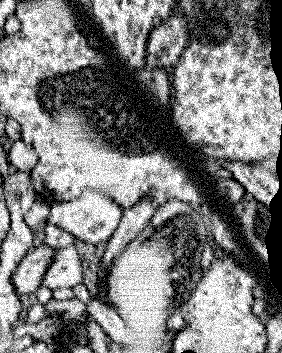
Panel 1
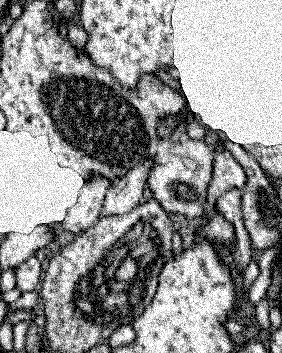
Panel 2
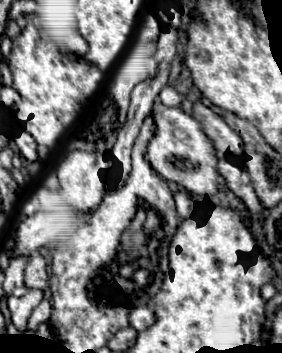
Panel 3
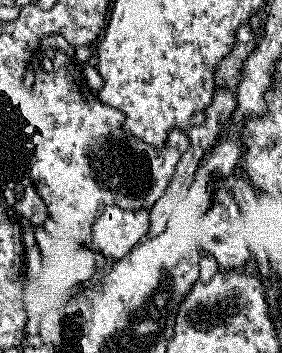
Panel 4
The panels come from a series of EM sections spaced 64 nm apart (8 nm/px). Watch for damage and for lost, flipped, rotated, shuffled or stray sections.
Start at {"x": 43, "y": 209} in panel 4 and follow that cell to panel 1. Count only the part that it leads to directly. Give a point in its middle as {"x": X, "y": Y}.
{"x": 23, "y": 157}

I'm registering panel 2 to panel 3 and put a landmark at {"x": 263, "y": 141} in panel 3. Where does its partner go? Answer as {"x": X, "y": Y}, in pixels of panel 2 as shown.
{"x": 261, "y": 174}

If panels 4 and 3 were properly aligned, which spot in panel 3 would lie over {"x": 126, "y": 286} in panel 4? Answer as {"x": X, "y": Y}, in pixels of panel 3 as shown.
{"x": 109, "y": 228}

